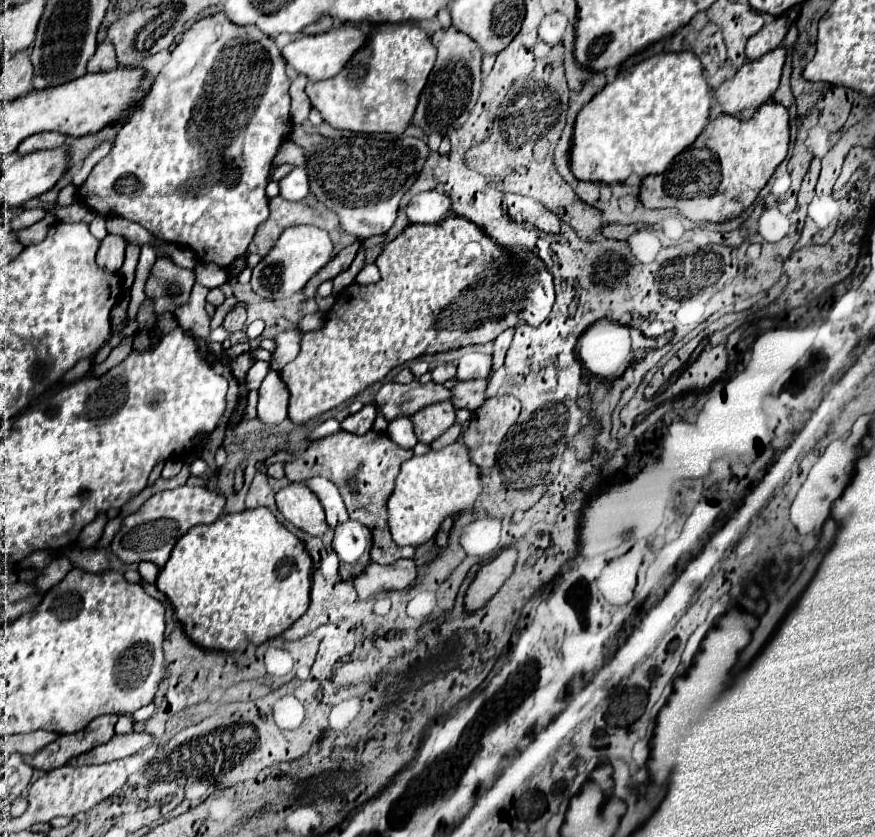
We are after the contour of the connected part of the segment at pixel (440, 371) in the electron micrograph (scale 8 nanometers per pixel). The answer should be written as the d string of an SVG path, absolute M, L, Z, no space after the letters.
M442 363L432 371L432 379L436 383L444 383L456 375L456 365L454 363Z

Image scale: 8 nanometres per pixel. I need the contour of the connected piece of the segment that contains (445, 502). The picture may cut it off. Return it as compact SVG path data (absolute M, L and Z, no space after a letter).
M456 441L442 449L430 449L424 455L414 455L402 463L394 491L388 497L388 527L398 545L422 545L430 541L448 515L458 515L470 509L482 493L480 471L470 463L466 447Z

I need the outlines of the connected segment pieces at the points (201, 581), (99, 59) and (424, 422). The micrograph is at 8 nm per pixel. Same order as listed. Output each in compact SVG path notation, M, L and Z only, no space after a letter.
M266 507L252 509L252 511L242 511L242 513L234 513L234 515L220 515L212 525L196 525L196 527L192 527L186 535L182 535L178 539L178 543L172 549L172 555L170 555L168 563L160 569L158 581L156 581L158 591L162 591L172 601L174 613L176 613L178 621L182 623L186 635L196 645L202 645L206 649L222 649L222 651L246 649L252 641L256 641L256 645L262 645L264 641L274 639L280 633L284 633L308 609L308 603L310 603L310 585L312 585L312 561L308 559L308 553L304 551L304 543L300 543L300 539L294 533L290 533L284 525L280 525L276 521L276 517L272 515L272 511L266 509Z
M108 39L100 41L94 57L86 65L86 71L98 73L98 71L110 71L110 69L116 69L116 67L118 67L118 61L116 61L116 53L114 53L112 43Z
M440 401L424 407L422 411L416 411L410 419L414 423L414 433L418 441L432 443L438 435L442 435L448 427L454 423L456 409L450 401Z

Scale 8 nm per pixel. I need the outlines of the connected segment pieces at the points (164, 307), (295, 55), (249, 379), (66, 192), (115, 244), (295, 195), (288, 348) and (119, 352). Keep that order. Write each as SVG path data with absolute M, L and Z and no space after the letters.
M158 257L146 279L146 297L154 303L154 311L158 315L166 311L174 313L190 299L192 285L194 271L178 267L166 257Z
M346 23L346 25L340 25L340 29L330 29L314 37L298 37L296 41L292 41L282 49L282 55L296 73L306 75L310 81L320 81L320 79L338 75L344 69L344 65L352 59L352 55L366 45L364 43L366 39L368 35L364 29L360 29L358 25Z
M256 361L256 363L248 369L248 373L246 373L246 387L252 389L252 391L258 389L260 383L264 381L266 373L268 373L268 363L266 363L266 361Z
M69 184L62 189L58 199L56 200L57 206L66 207L72 205L77 200L77 188Z
M108 233L102 239L102 245L100 245L98 255L96 255L98 267L116 273L122 267L122 263L124 263L124 249L126 249L124 237L114 235L114 233Z
M294 167L286 177L282 177L278 181L278 185L280 185L280 197L284 197L288 201L300 201L310 193L308 191L308 173L304 171L304 167Z
M292 329L286 333L280 333L274 337L276 349L272 351L272 361L270 361L270 369L272 371L280 371L286 363L290 363L292 359L296 359L298 351L300 351L300 335L302 331Z
M130 337L128 339L128 343L124 343L124 345L118 345L116 349L112 349L112 353L110 353L110 357L102 363L102 365L98 365L98 367L94 367L94 371L92 371L92 375L94 377L102 377L104 373L108 373L114 365L118 365L120 361L124 361L126 357L128 357L128 353L130 353L130 349L132 349L132 339L134 337Z

